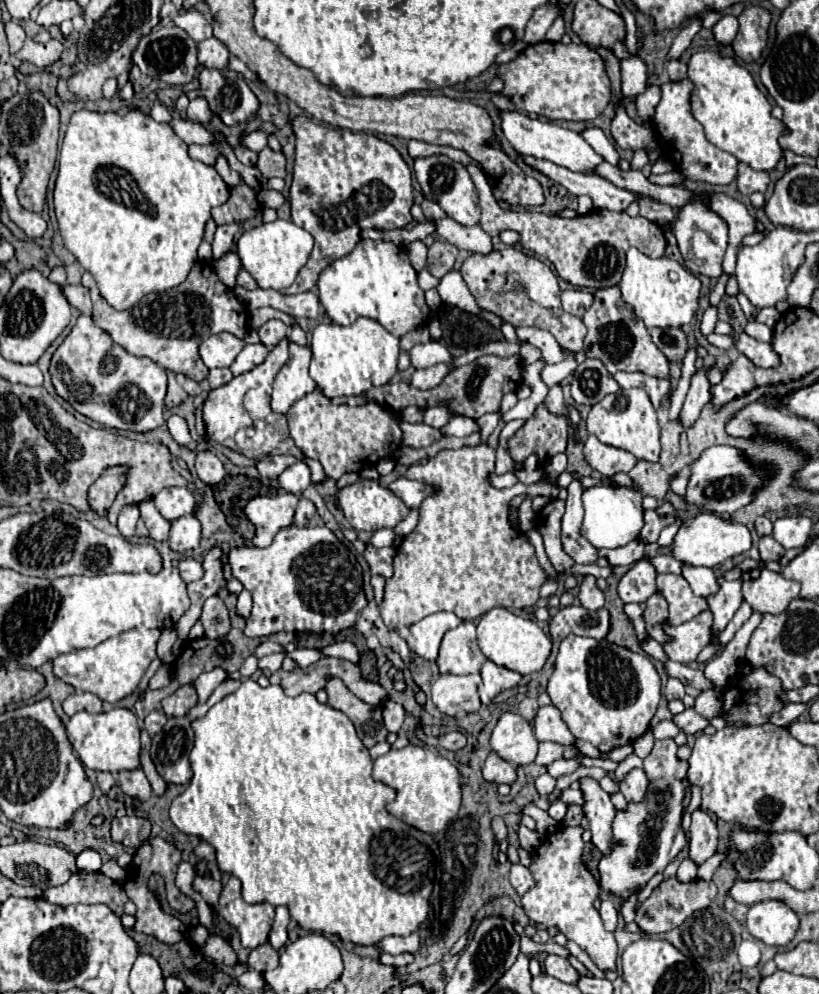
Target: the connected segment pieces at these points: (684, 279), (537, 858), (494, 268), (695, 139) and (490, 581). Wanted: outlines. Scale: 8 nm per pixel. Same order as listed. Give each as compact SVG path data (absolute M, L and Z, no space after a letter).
M630 248L626 254L626 268L620 280L622 300L634 308L634 314L644 320L646 328L684 326L688 324L700 300L700 280L688 272L680 262L662 258L648 258L638 248Z
M558 824L556 832L548 834L532 852L530 872L534 876L534 886L522 896L522 908L532 922L556 926L568 940L576 942L584 952L588 952L588 956L600 970L614 970L618 948L614 934L604 930L600 914L594 908L600 886L582 860L584 846L586 844L582 840L580 826Z
M518 248L492 250L490 254L472 254L460 268L476 302L502 316L512 326L536 326L548 330L562 348L570 352L582 350L586 326L578 316L572 316L560 306L560 286L554 272L536 256L526 256Z
M690 80L668 82L662 86L662 98L656 106L652 122L656 126L660 140L666 142L664 152L668 152L668 156L676 162L676 166L682 170L682 174L688 176L690 180L702 180L702 182L718 184L718 186L730 184L736 178L738 160L732 154L716 148L714 144L710 144L706 140L702 126L694 120L694 116L690 112L690 92L692 92Z
M498 412L484 414L478 418L480 436L482 442L476 448L470 450L444 450L438 452L434 458L428 458L424 464L414 464L408 468L406 476L410 480L422 480L430 486L440 488L436 494L428 496L420 504L420 520L412 534L408 534L402 544L396 548L394 556L394 574L386 580L384 588L384 600L378 606L380 616L384 624L392 630L400 630L404 626L412 626L414 622L426 618L434 612L454 612L460 620L474 620L494 606L502 606L508 610L522 610L532 608L540 598L540 586L546 582L546 572L540 568L534 546L528 542L528 538L514 530L508 520L508 502L518 494L534 494L534 490L540 490L540 496L556 498L560 494L560 488L556 484L514 484L514 488L496 490L486 482L486 474L494 470L494 450L486 446L488 434L496 428L500 420Z

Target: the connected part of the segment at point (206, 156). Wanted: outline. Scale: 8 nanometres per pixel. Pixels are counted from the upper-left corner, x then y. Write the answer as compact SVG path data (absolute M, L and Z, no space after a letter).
M192 144L190 146L190 156L194 160L204 162L204 164L214 164L214 160L218 156L218 150L214 146L198 146L198 144Z

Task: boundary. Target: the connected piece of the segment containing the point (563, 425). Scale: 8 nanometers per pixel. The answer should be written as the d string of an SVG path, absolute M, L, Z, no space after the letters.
M538 404L536 412L526 424L510 438L508 448L514 460L524 456L540 456L540 464L546 464L554 454L564 452L568 444L568 418L564 414L552 414L544 404Z

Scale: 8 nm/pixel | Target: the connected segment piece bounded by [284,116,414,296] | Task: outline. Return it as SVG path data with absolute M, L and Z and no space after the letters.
M298 116L292 120L292 130L296 136L296 162L294 162L294 180L290 188L290 206L292 206L292 222L296 226L306 228L314 236L314 250L308 264L298 272L296 282L284 290L286 296L312 290L318 284L320 272L338 258L348 256L358 240L360 230L364 228L404 228L412 222L410 206L414 204L412 196L412 176L408 164L402 160L400 152L388 142L376 138L374 134L350 132L332 126L314 124L314 120L306 116Z

